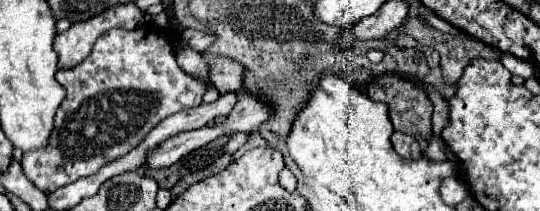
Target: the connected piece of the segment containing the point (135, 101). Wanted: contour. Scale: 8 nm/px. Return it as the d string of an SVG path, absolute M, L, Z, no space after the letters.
M139 26L135 30L123 30L123 28L111 28L105 32L93 46L91 54L79 62L79 66L67 68L67 70L57 70L57 80L67 88L67 98L63 100L61 108L57 110L55 116L55 128L49 140L47 150L37 150L37 152L25 152L21 160L23 174L45 194L71 184L79 178L85 178L87 174L95 174L101 166L107 162L113 162L115 158L121 158L123 154L131 152L143 138L151 132L153 126L157 126L163 118L169 114L175 114L183 108L195 108L201 104L201 96L207 92L209 86L217 88L219 94L227 92L239 92L245 82L247 68L237 62L231 56L223 54L213 54L213 52L201 52L203 62L207 64L207 82L201 78L191 76L179 64L175 62L175 50L171 44L167 44L165 34L153 34L149 32L149 26Z

